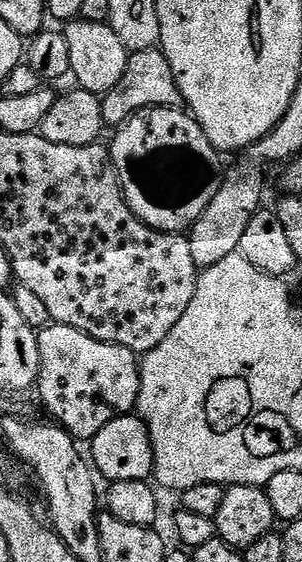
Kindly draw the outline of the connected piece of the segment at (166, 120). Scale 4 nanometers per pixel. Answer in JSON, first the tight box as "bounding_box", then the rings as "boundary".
{"bounding_box":[109,108,224,232],"boundary":[[[144,108],[134,116],[130,116],[117,129],[114,141],[109,141],[110,156],[114,160],[114,169],[118,172],[118,180],[122,183],[122,193],[130,209],[148,225],[158,232],[177,232],[190,230],[216,192],[220,190],[224,179],[222,160],[218,149],[208,142],[204,130],[194,121],[189,111],[176,108]]]}

